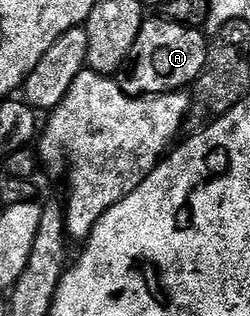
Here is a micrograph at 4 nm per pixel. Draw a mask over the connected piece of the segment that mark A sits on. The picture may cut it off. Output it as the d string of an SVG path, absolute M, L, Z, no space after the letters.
M163 18L145 19L130 54L114 79L127 96L161 96L164 92L179 92L195 85L206 66L209 41L198 28L188 28Z

